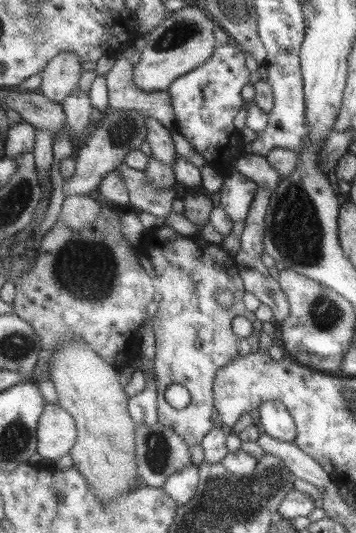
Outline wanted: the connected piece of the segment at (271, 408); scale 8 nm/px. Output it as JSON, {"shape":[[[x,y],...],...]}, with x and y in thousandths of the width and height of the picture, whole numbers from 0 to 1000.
{"shape":[[[747,750],[722,764],[733,811],[781,827],[826,827],[829,794],[795,756]]]}

